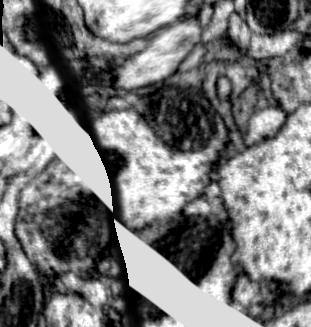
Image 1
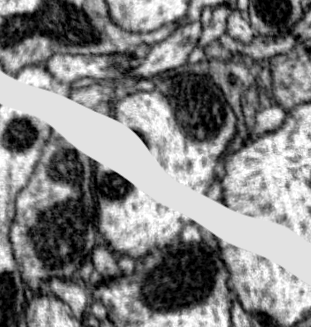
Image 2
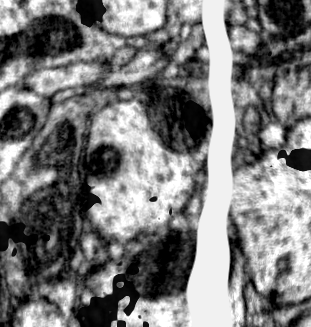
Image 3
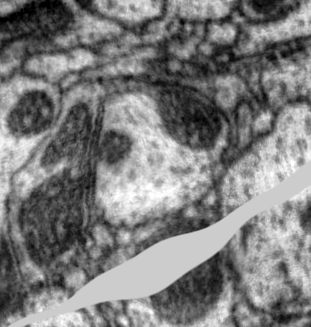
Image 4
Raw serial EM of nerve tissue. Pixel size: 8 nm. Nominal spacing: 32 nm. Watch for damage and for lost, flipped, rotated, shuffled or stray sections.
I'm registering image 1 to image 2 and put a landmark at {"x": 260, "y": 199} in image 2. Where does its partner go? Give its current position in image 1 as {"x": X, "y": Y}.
{"x": 256, "y": 205}

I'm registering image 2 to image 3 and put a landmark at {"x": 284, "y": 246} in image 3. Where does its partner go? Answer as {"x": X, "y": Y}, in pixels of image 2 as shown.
{"x": 262, "y": 263}

